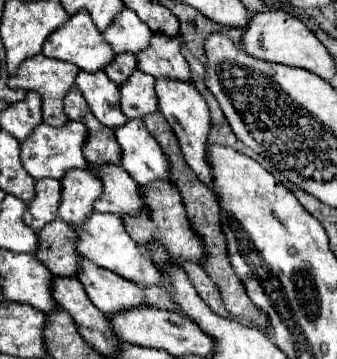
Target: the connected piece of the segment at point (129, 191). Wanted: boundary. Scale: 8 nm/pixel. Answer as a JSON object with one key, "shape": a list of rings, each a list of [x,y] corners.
{"shape":[[[102,164],[94,172],[102,180],[102,194],[94,200],[94,210],[110,212],[116,216],[138,214],[142,210],[142,196],[138,194],[138,184],[116,164]]]}

